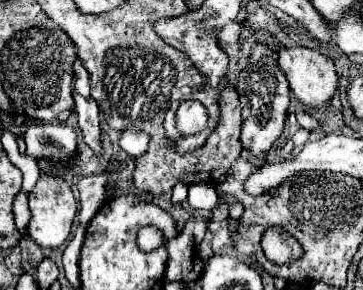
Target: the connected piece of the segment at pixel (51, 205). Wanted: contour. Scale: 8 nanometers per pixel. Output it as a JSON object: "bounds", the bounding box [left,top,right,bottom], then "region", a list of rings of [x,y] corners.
{"bounds":[26,174,76,248],"region":[[[40,174],[34,190],[30,192],[30,212],[32,218],[26,226],[26,234],[42,248],[58,248],[66,242],[70,228],[72,228],[72,220],[76,214],[76,200],[74,194],[70,190],[70,184],[54,174]]]}

